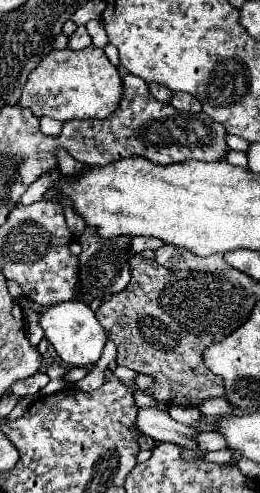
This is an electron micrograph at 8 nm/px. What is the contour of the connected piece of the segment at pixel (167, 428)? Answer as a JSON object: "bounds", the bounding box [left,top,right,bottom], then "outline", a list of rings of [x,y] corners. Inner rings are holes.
{"bounds":[135,407,199,451],"outline":[[[139,407],[135,425],[143,435],[153,437],[155,441],[169,441],[169,443],[177,443],[187,449],[199,451],[199,447],[193,441],[193,435],[197,433],[197,429],[177,423],[175,419],[171,419],[167,411],[161,411],[157,407]]]}

